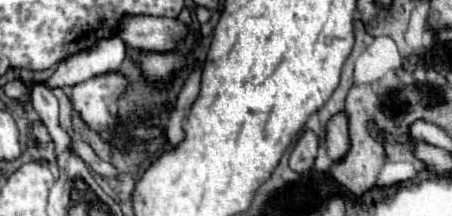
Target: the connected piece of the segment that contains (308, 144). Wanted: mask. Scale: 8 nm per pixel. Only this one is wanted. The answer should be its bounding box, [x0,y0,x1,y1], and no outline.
[290,130,318,174]

